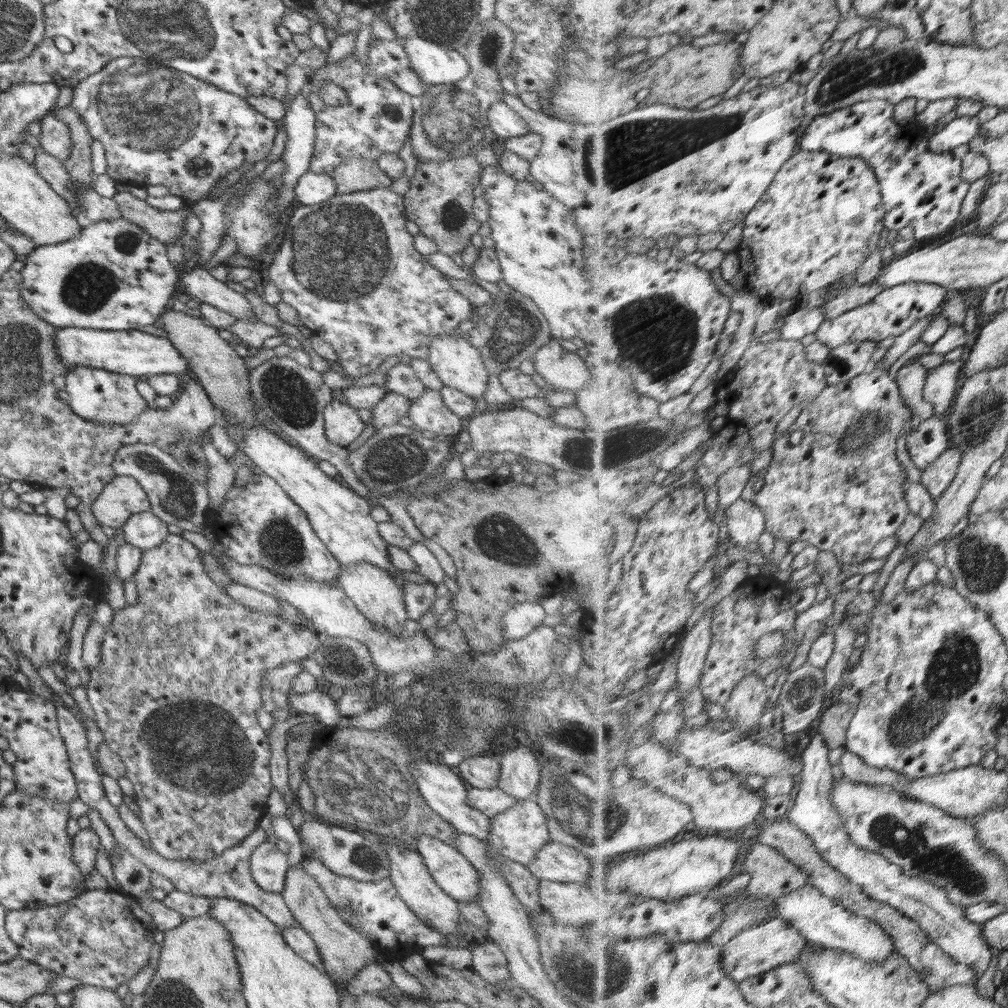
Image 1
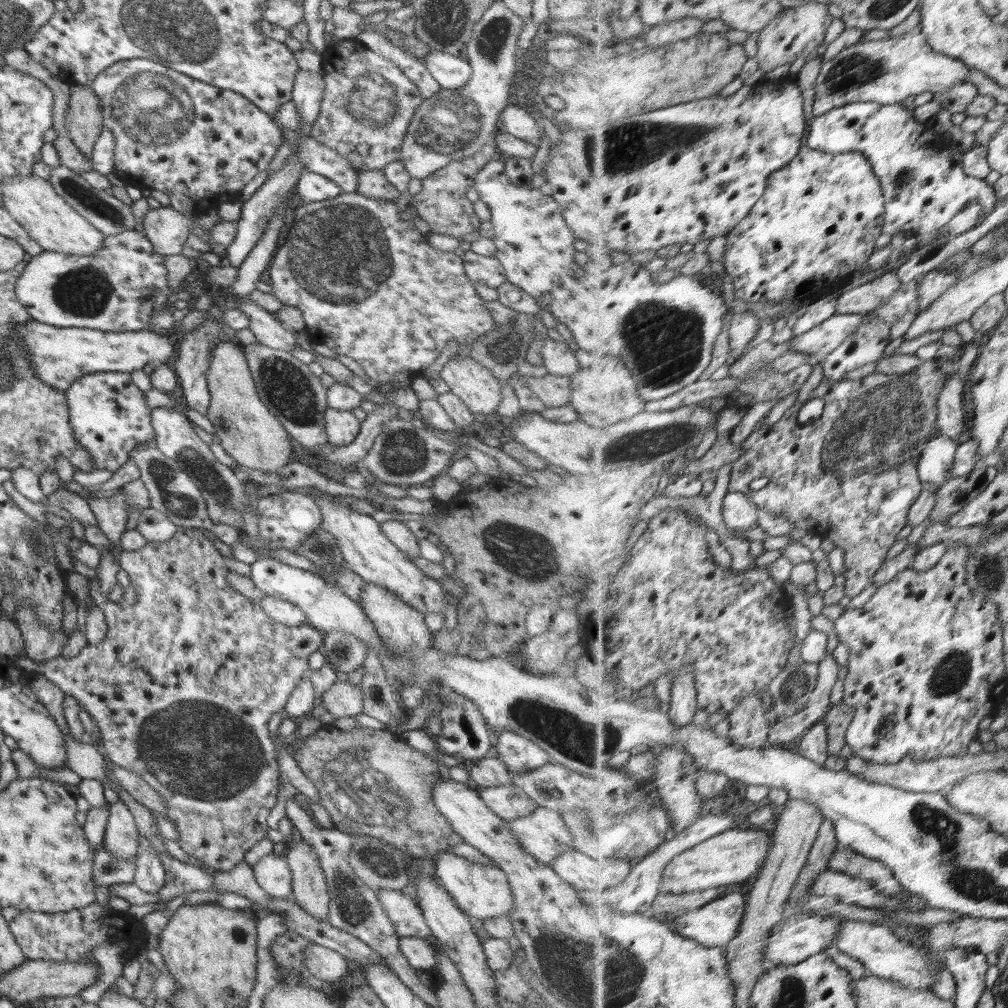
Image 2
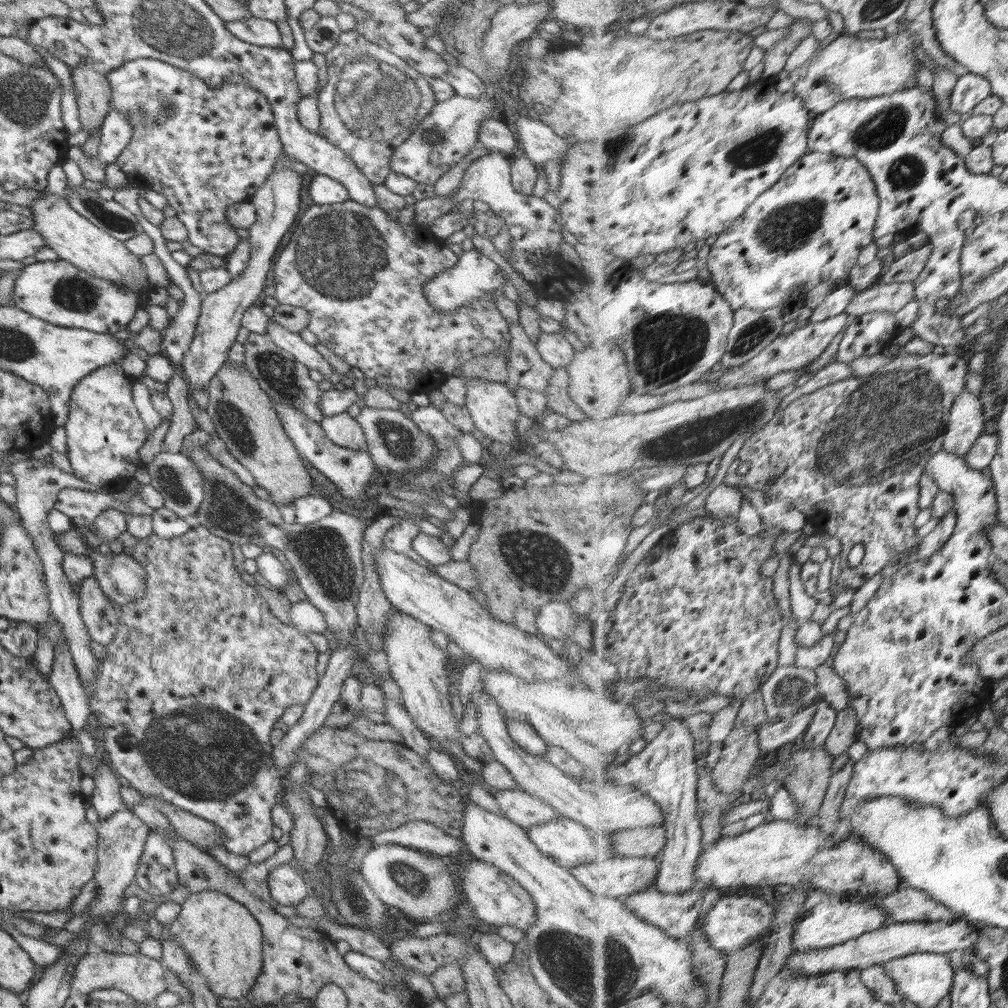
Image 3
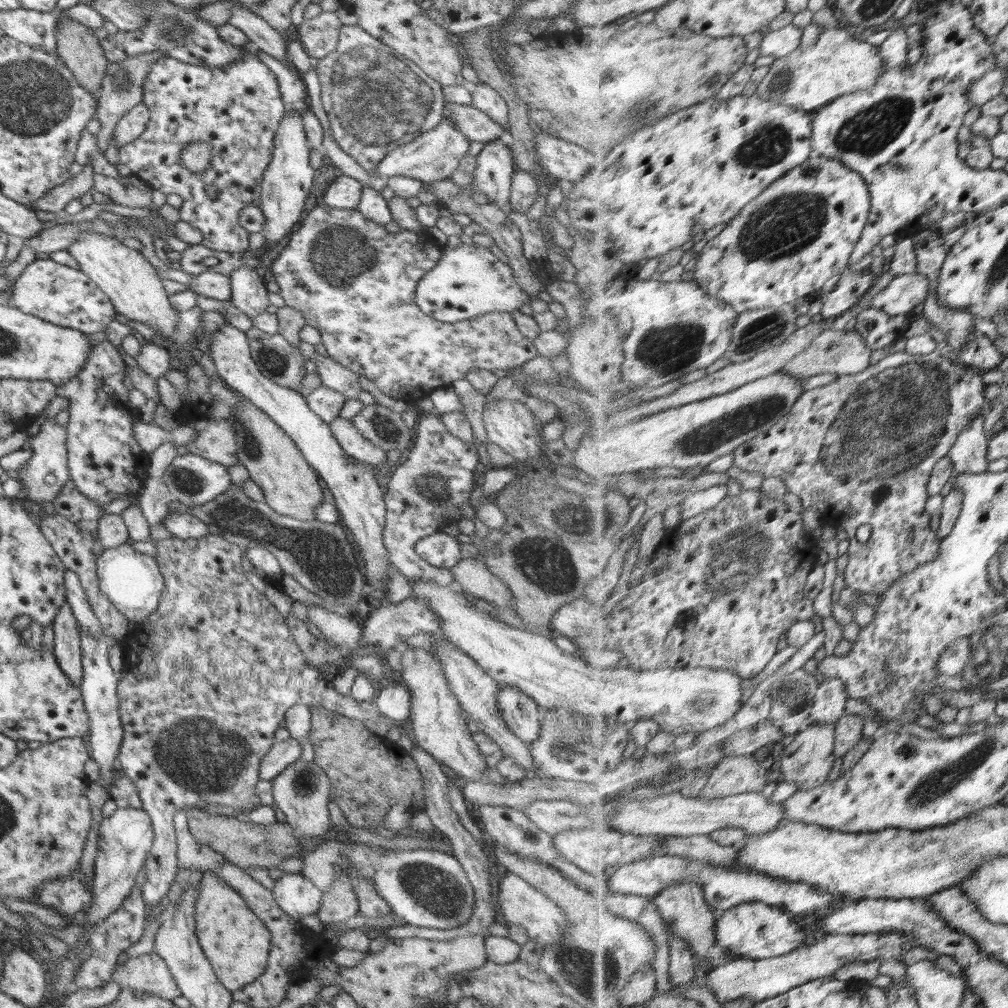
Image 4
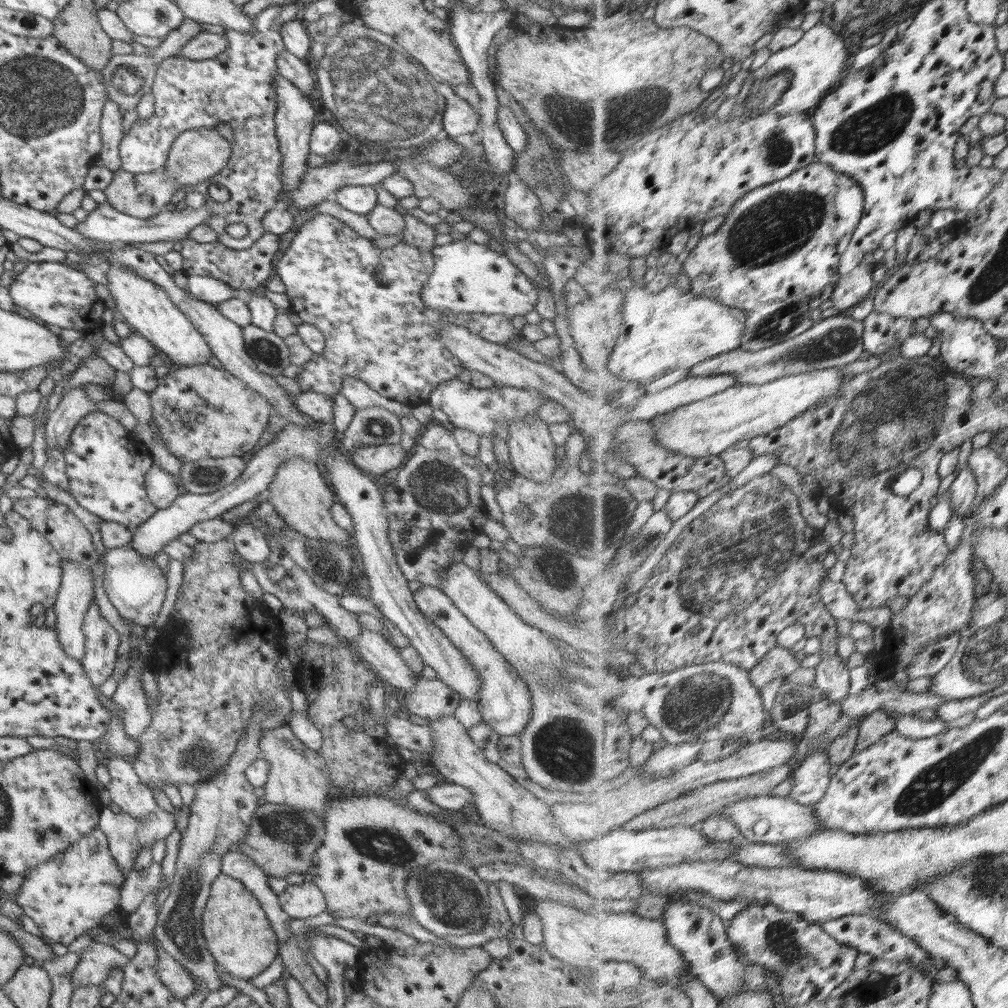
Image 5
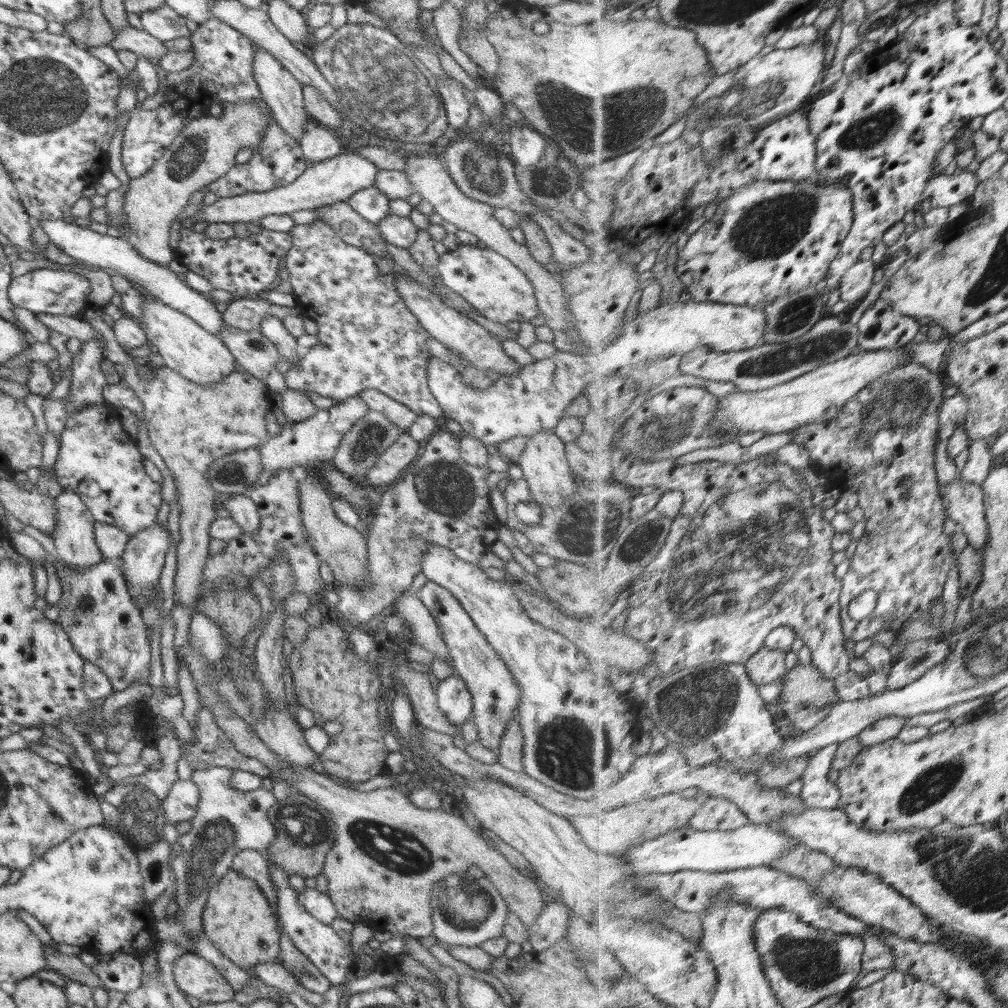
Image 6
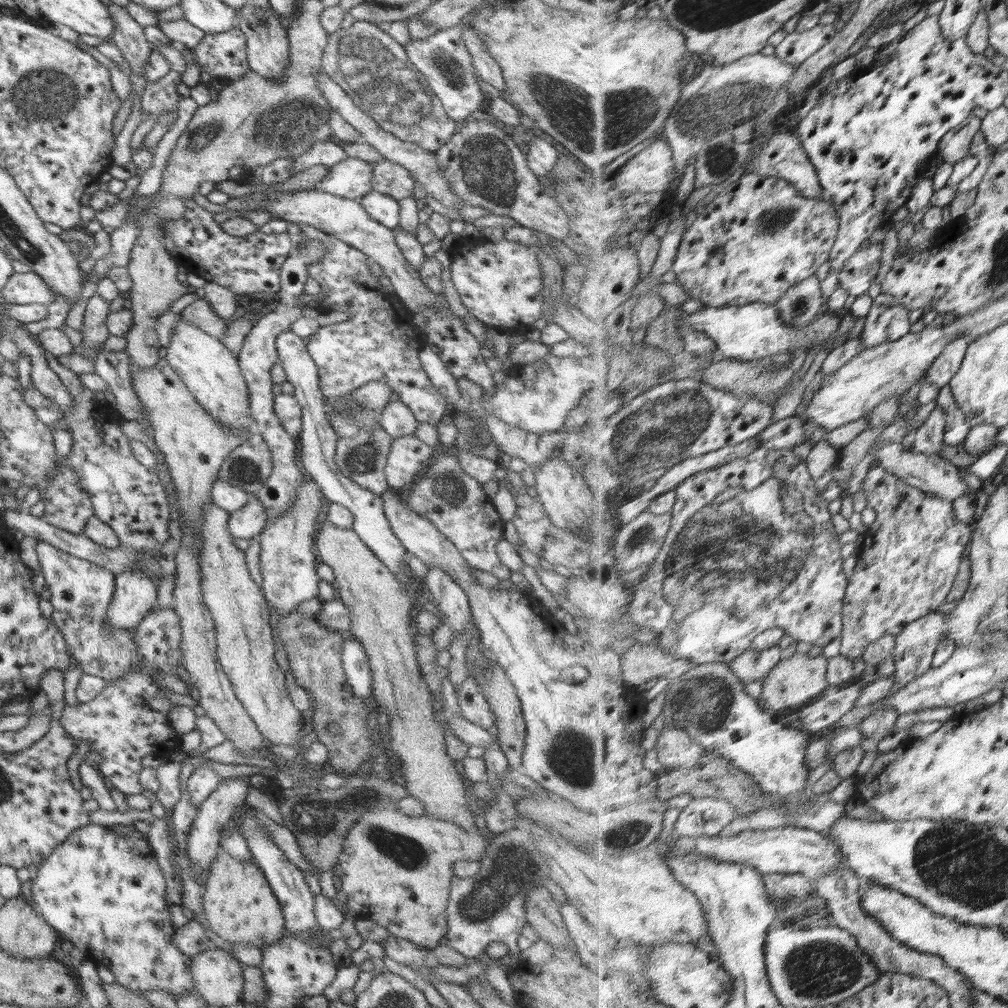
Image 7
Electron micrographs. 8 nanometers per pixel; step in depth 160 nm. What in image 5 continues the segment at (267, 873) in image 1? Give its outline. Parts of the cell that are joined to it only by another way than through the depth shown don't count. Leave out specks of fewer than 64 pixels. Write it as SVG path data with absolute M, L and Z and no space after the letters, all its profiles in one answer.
M309 877L300 885L288 885L278 898L281 909L292 918L310 918L327 910L323 892Z

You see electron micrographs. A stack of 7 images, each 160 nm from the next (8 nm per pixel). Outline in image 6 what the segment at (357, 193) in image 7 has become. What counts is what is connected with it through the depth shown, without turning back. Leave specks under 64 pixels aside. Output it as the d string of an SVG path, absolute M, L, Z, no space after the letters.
M349 151L313 164L310 168L306 168L306 171L288 186L279 187L268 192L220 198L210 206L202 204L201 210L192 216L192 220L194 220L194 223L200 221L208 224L224 222L232 225L236 222L242 224L247 222L256 223L269 215L290 215L300 210L315 210L316 208L322 208L322 206L328 206L328 204L348 201L354 192L373 187L376 174L379 171L371 160Z

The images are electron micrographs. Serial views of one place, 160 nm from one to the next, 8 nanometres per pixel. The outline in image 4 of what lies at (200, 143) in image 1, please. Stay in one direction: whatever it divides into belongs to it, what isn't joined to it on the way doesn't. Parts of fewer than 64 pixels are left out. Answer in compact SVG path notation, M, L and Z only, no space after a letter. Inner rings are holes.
M252 50L241 60L214 68L194 66L164 56L151 64L143 84L142 103L150 113L146 130L136 140L119 148L119 162L131 170L131 176L148 182L153 190L160 190L165 195L176 194L183 199L179 218L200 230L202 246L224 253L247 251L250 232L240 227L238 216L244 207L260 207L260 186L268 163L272 160L275 130L285 115L282 95L272 71L261 63ZM193 142L205 142L211 146L212 160L206 171L190 172L179 162L182 149ZM208 186L218 189L215 200L206 194Z

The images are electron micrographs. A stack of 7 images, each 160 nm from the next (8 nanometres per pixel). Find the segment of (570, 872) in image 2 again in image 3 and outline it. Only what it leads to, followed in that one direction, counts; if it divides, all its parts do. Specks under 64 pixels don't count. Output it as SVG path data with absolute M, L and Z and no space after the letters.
M614 857L610 860L592 861L588 864L579 864L573 866L569 871L578 879L578 882L588 889L592 894L604 896L607 894L612 898L627 898L629 895L636 894L645 890L647 886L655 884L659 880L659 875L662 873L662 859L657 857Z

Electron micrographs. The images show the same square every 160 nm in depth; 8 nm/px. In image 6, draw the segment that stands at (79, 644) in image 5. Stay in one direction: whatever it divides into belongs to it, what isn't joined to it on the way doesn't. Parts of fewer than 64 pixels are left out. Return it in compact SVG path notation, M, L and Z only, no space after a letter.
M63 489L54 498L56 519L55 533L52 537L55 542L56 556L63 565L71 568L71 571L83 571L86 567L101 563L106 560L100 552L94 538L95 518L82 502L82 499L70 489Z

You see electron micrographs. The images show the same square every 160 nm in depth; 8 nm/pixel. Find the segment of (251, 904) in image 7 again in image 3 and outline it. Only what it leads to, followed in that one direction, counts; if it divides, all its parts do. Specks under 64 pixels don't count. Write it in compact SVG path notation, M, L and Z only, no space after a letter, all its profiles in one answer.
M215 890L192 893L181 907L166 933L179 942L217 997L245 997L263 970L263 934L258 921L243 904Z

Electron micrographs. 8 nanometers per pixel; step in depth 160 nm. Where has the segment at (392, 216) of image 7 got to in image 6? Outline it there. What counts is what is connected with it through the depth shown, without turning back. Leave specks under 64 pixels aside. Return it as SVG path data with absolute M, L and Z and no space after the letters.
M370 187L354 192L346 204L367 222L378 224L388 215L388 202L389 199L378 188Z

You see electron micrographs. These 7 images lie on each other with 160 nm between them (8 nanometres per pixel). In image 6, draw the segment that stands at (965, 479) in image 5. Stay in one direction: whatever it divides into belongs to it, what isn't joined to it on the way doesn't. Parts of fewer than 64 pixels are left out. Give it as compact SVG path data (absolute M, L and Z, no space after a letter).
M990 438L975 440L968 448L968 462L961 476L968 482L983 485L990 476L994 464L993 449Z

